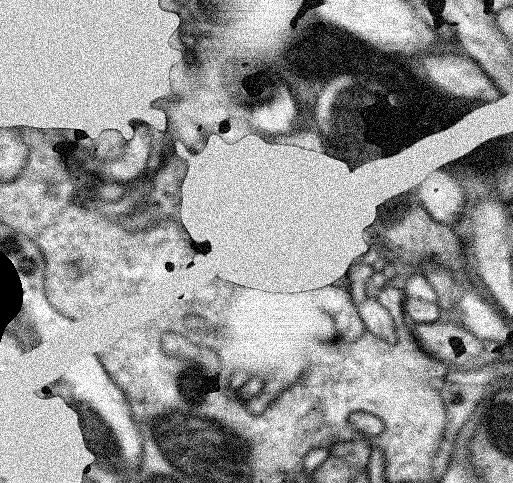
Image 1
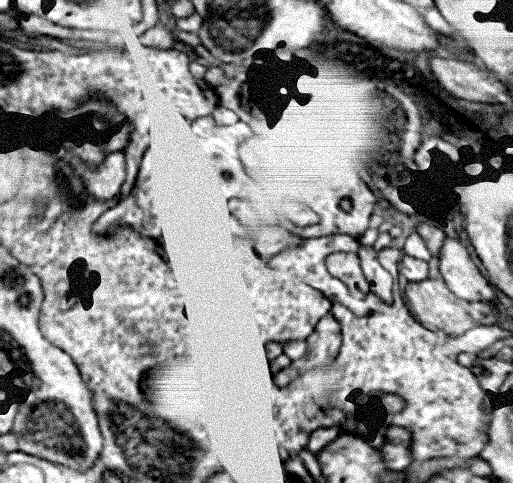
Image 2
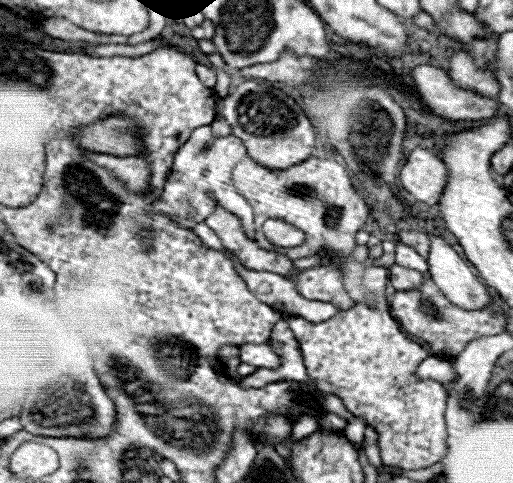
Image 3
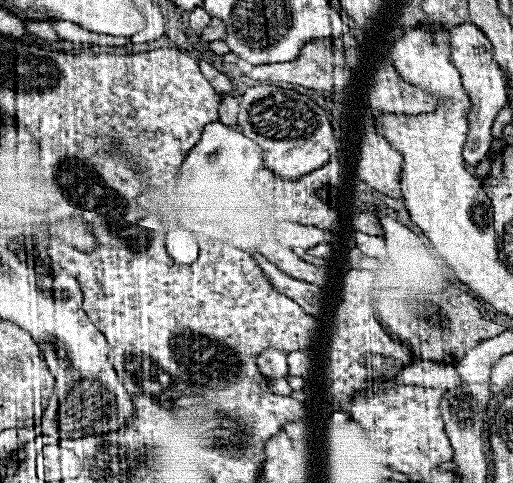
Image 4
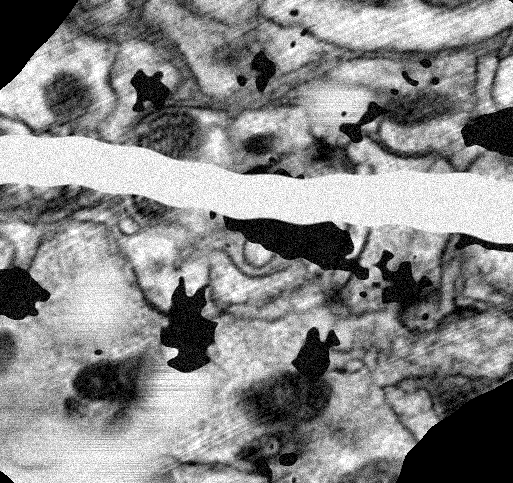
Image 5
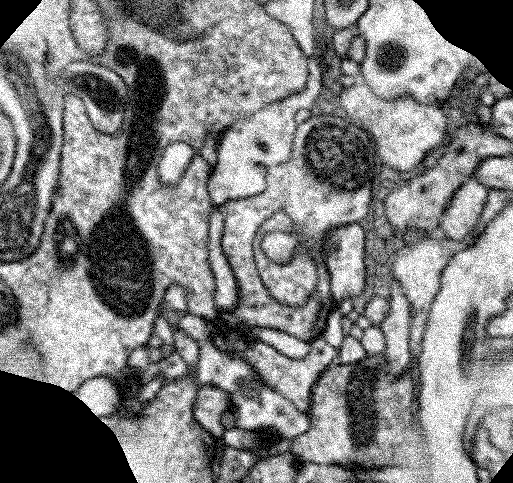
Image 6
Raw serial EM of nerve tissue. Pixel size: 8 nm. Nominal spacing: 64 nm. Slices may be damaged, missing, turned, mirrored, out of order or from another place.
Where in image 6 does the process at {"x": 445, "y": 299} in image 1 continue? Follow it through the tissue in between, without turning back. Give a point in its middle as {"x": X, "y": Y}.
{"x": 378, "y": 308}

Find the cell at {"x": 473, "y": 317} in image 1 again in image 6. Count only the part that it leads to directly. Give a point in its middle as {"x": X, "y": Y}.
{"x": 396, "y": 326}

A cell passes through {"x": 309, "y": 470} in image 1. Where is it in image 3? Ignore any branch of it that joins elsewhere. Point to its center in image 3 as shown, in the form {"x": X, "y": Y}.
{"x": 310, "y": 424}

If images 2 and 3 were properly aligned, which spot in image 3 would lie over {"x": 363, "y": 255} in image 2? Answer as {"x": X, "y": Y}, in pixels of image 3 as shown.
{"x": 345, "y": 272}

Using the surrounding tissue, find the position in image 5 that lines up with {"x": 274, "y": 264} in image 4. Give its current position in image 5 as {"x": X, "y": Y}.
{"x": 251, "y": 299}

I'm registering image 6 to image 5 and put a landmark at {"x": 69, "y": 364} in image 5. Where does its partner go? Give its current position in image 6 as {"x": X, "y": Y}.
{"x": 171, "y": 52}

